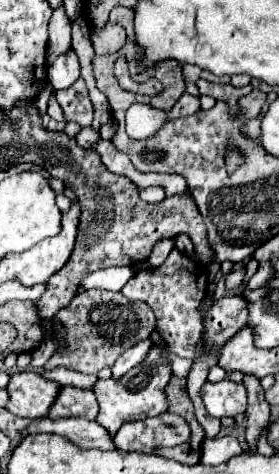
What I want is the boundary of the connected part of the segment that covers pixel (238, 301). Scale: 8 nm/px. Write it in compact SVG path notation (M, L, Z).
M226 296L216 300L204 320L204 342L208 348L224 346L248 320L248 300L244 296Z

